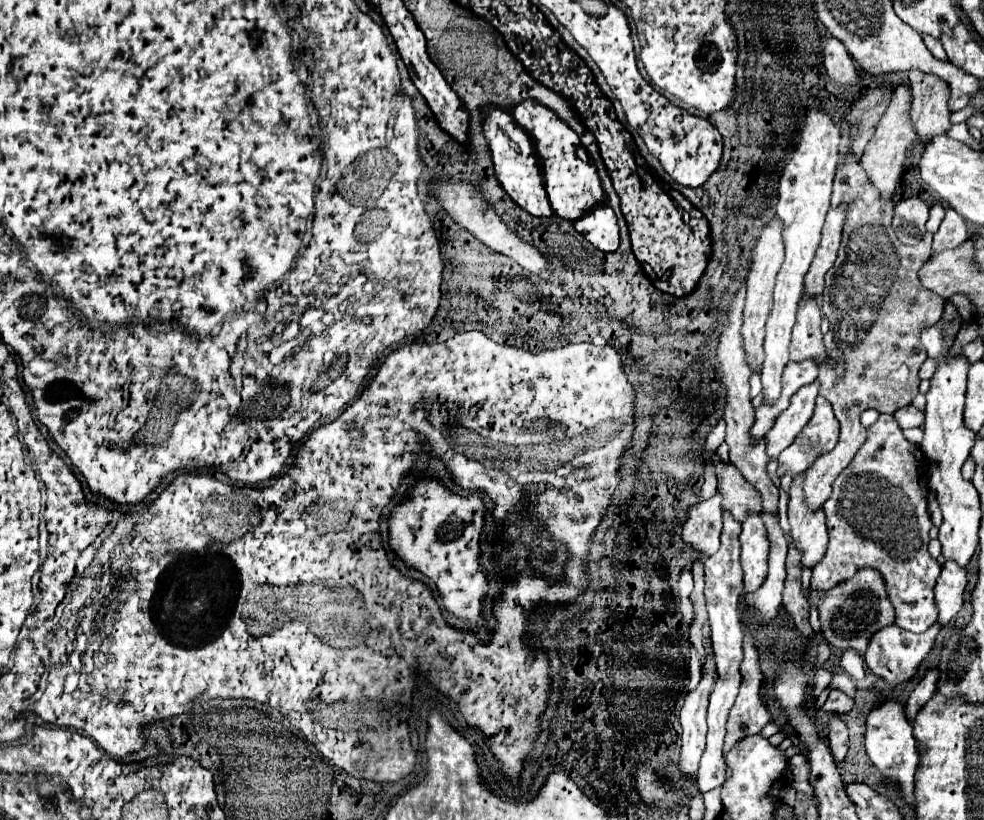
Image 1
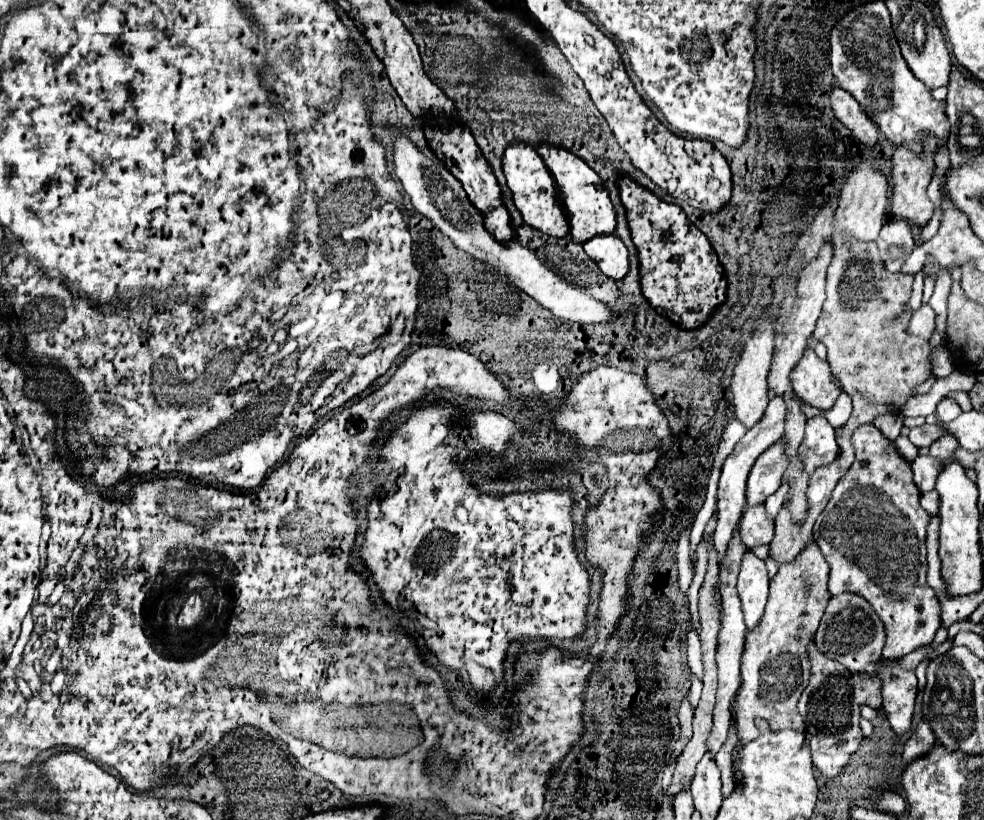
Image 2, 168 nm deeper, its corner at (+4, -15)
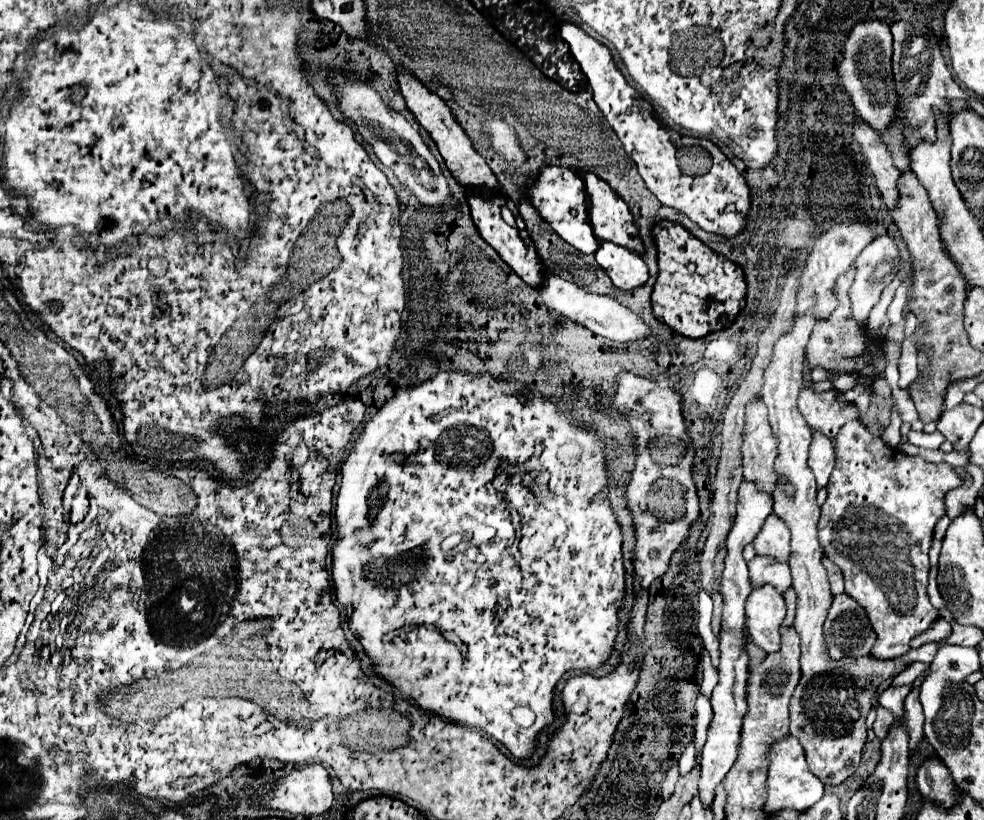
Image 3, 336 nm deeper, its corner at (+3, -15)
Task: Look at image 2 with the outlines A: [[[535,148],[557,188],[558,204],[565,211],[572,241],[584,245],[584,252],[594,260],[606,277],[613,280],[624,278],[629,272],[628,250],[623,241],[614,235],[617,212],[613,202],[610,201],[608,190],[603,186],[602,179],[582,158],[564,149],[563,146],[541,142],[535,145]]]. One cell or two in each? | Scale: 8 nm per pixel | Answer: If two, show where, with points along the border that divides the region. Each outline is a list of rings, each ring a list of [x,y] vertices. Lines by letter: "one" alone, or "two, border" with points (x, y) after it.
A: two, border (613, 233), (599, 233), (589, 237), (583, 243)

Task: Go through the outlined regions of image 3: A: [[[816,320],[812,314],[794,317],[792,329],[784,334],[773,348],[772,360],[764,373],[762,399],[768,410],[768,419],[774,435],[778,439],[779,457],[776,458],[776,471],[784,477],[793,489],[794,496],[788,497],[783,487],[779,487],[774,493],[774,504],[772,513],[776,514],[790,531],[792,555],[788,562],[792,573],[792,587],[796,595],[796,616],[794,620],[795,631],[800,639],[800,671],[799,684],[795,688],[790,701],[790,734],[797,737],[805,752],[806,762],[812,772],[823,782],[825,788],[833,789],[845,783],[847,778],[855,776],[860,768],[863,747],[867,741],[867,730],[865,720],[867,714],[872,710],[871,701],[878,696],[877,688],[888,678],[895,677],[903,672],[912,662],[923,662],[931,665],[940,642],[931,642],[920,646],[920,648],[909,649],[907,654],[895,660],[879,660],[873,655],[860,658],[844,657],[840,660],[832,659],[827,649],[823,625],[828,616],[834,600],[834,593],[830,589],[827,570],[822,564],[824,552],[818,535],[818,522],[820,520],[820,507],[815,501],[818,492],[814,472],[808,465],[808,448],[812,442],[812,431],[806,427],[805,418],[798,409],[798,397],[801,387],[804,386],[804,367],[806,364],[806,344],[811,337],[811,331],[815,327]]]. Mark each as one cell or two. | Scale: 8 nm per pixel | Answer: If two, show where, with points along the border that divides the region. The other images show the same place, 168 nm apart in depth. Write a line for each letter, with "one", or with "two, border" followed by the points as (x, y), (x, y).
A: one

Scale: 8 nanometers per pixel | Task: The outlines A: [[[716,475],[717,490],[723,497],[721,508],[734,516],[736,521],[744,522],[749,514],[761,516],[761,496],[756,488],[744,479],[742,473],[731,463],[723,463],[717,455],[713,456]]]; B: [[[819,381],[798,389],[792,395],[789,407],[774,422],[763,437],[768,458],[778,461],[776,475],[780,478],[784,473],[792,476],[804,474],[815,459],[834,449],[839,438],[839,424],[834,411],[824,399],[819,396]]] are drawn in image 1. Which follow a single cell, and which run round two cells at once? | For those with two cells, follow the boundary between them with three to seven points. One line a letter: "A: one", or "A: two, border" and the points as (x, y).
A: one
B: two, border (818, 395), (815, 398), (810, 418), (792, 442), (779, 453), (777, 459)

